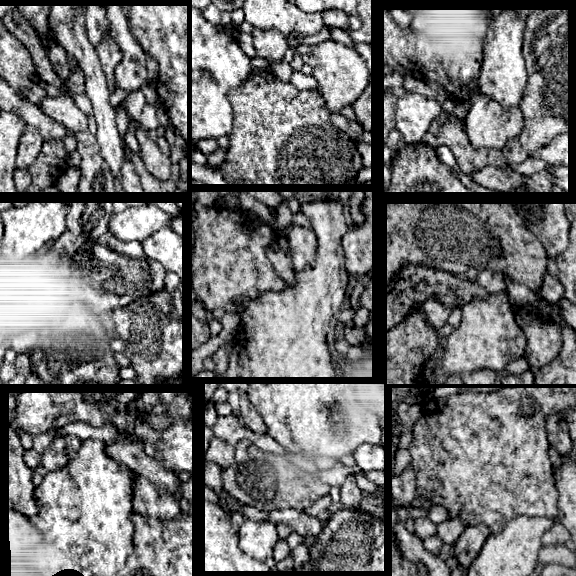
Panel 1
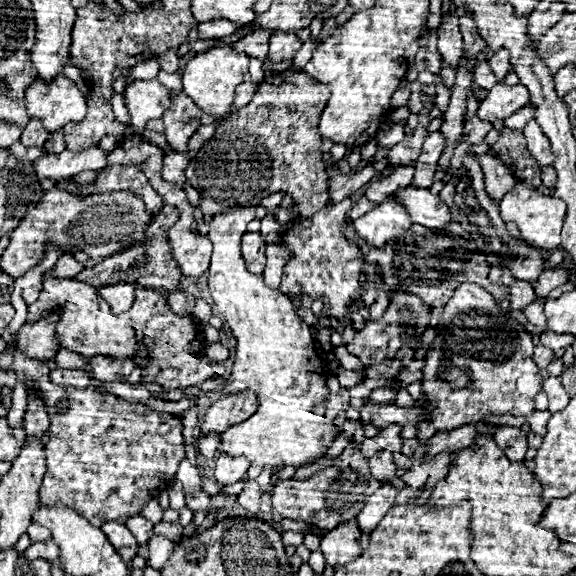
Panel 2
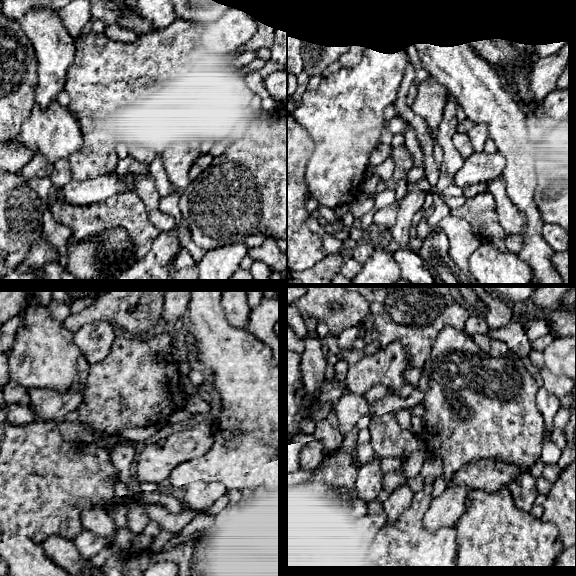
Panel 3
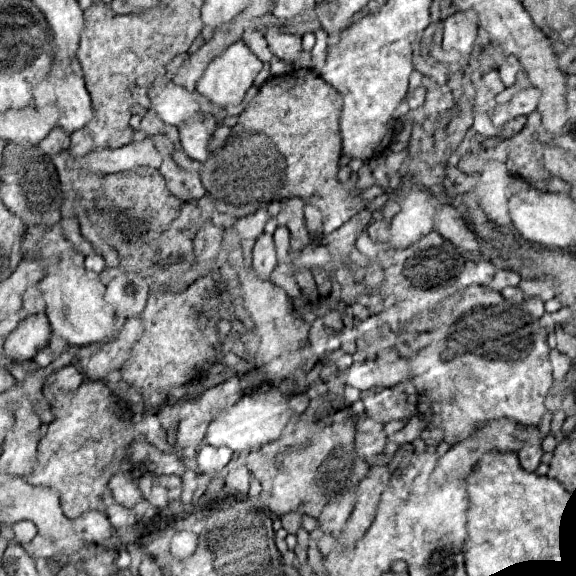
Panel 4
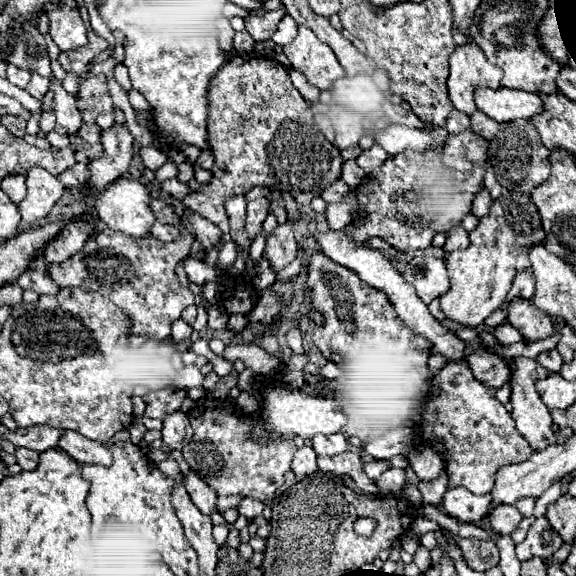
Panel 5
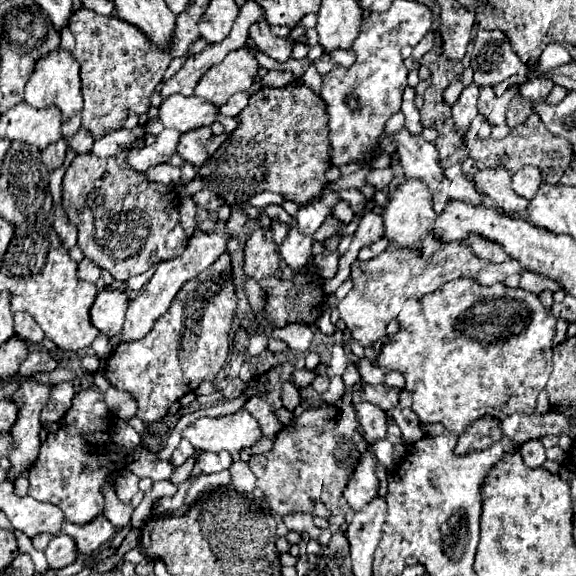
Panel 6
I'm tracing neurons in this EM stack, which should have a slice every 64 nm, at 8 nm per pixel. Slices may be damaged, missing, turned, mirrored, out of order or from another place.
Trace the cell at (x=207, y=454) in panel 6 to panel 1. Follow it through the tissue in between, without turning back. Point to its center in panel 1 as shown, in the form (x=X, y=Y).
(x=372, y=458)

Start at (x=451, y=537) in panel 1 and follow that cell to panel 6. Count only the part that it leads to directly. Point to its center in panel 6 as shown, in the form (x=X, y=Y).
(x=120, y=515)

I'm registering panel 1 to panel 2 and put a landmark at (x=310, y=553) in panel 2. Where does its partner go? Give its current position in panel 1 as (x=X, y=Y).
(x=288, y=539)

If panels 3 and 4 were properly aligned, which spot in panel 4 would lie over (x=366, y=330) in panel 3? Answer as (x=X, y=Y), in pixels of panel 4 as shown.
(x=379, y=297)

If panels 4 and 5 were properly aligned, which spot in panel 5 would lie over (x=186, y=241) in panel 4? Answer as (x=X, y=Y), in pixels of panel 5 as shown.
(x=361, y=226)

